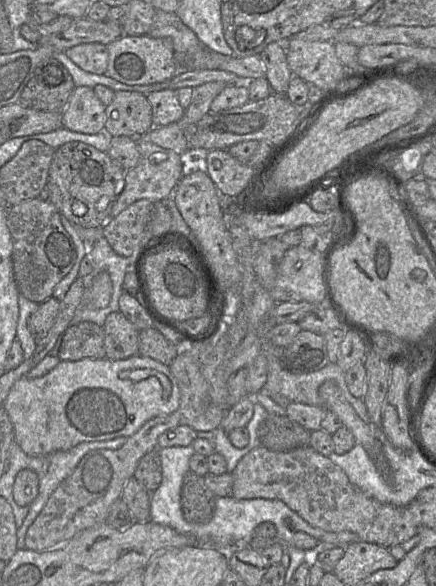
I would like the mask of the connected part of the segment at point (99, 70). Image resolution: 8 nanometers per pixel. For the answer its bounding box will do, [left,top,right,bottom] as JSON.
[66,43,108,74]

